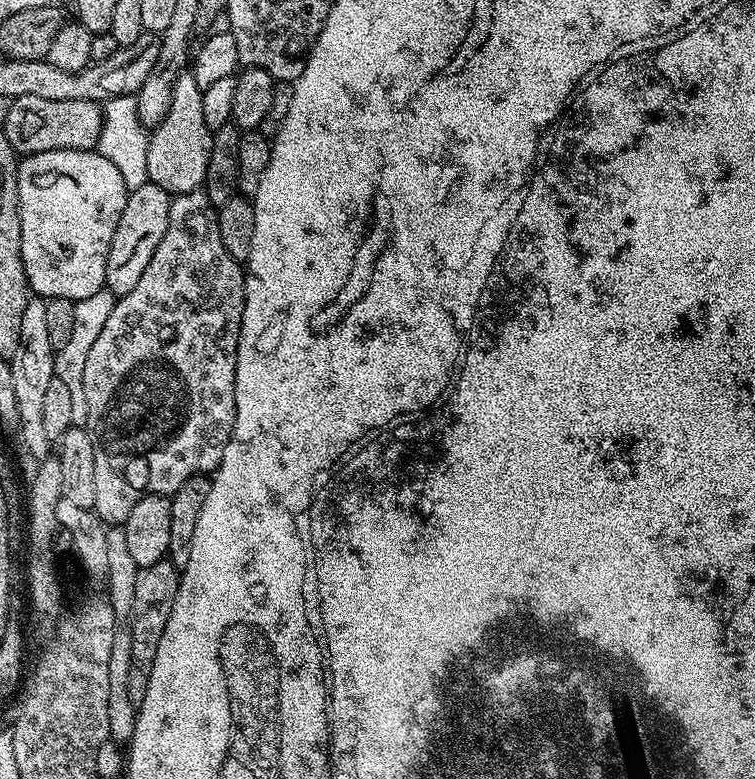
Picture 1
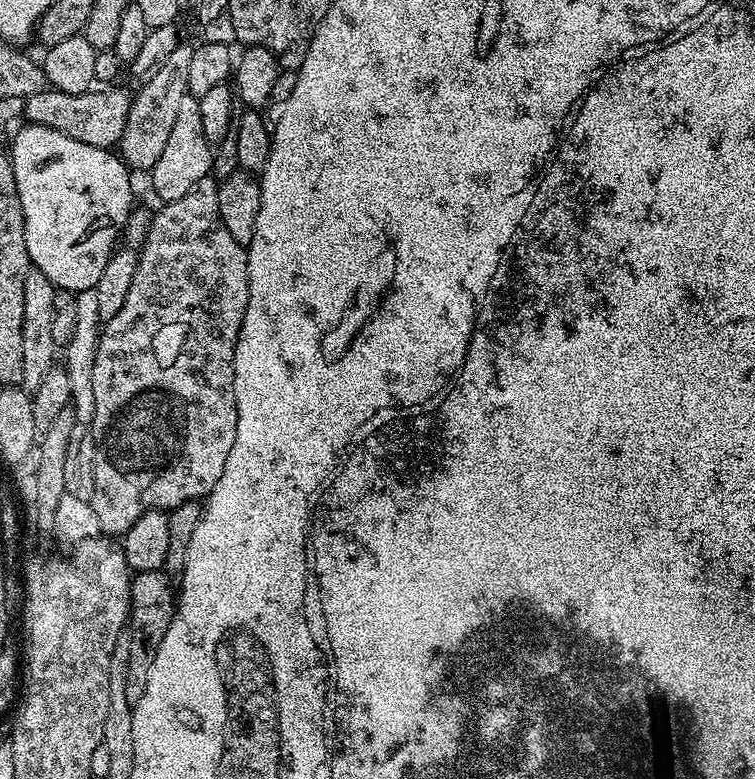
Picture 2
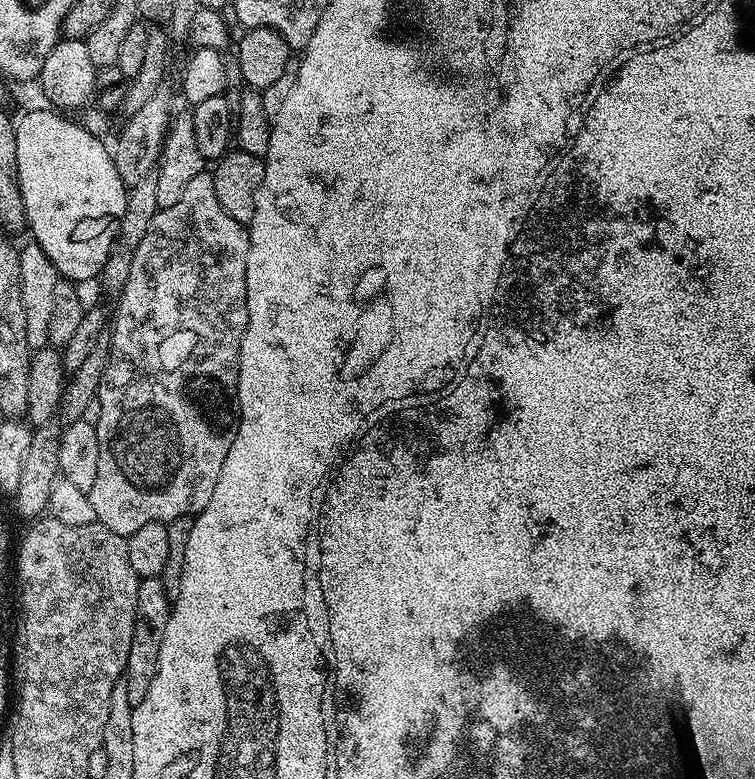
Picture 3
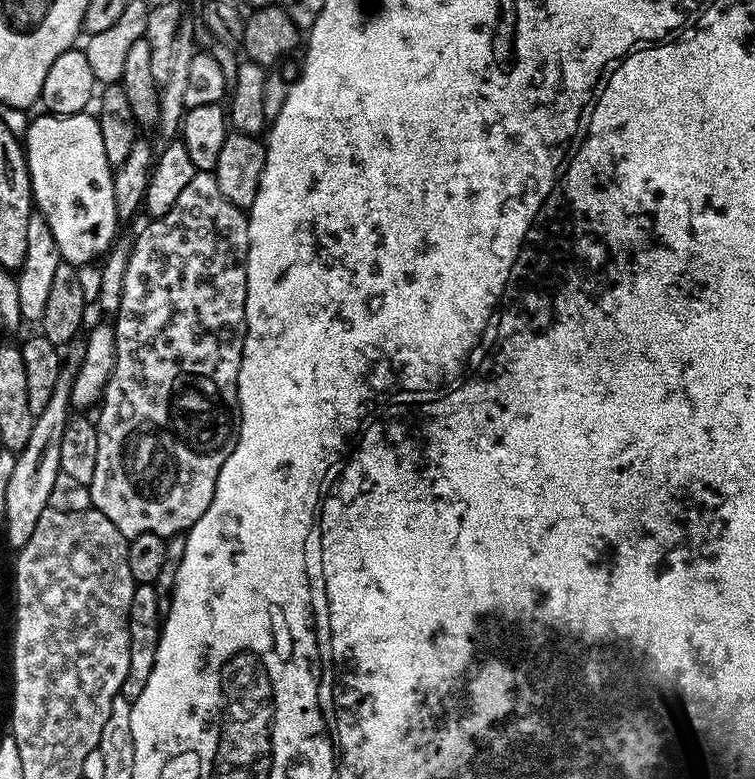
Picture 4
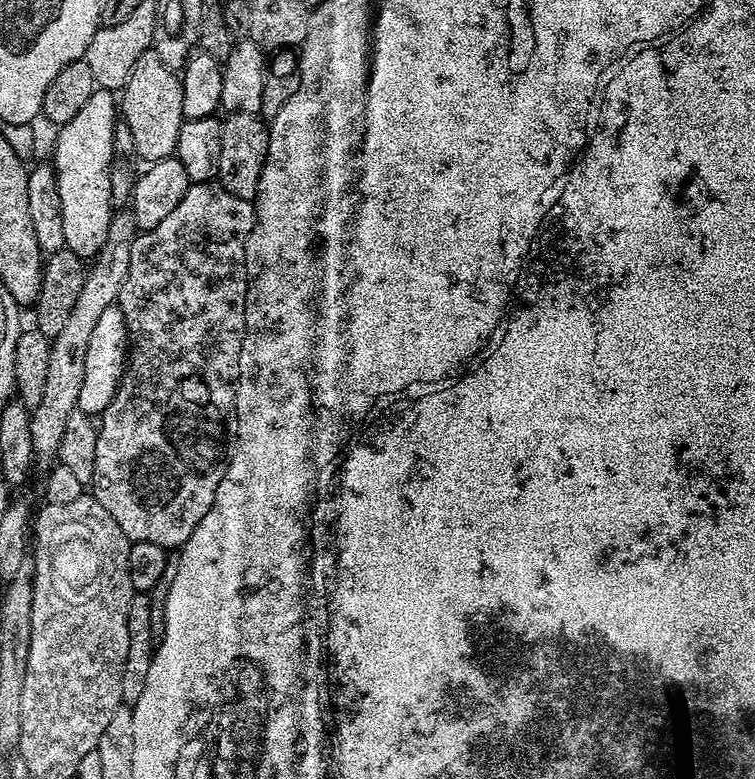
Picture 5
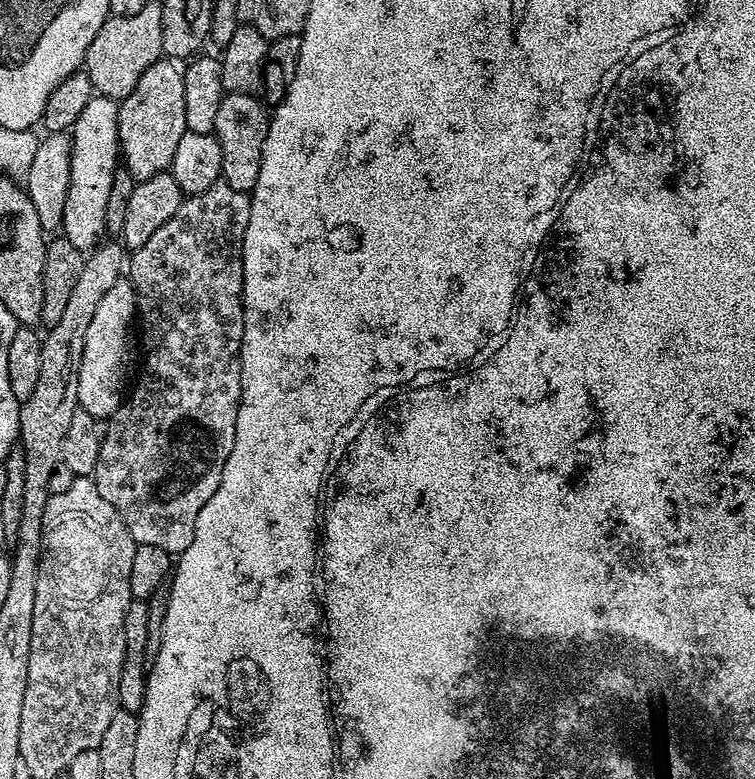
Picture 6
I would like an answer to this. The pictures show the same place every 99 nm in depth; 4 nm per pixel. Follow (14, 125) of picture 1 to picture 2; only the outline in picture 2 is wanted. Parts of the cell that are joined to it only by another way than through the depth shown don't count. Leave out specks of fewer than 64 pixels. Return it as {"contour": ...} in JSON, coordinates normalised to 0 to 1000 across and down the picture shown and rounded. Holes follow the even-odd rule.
{"contour":[[[138,110],[134,118],[123,116],[109,121],[60,116],[33,127],[32,149],[44,159],[66,162],[82,172],[93,172],[93,177],[103,177],[103,182],[114,182],[117,187],[148,193],[159,184],[175,135],[175,123],[171,119],[148,112],[154,110]]]}

